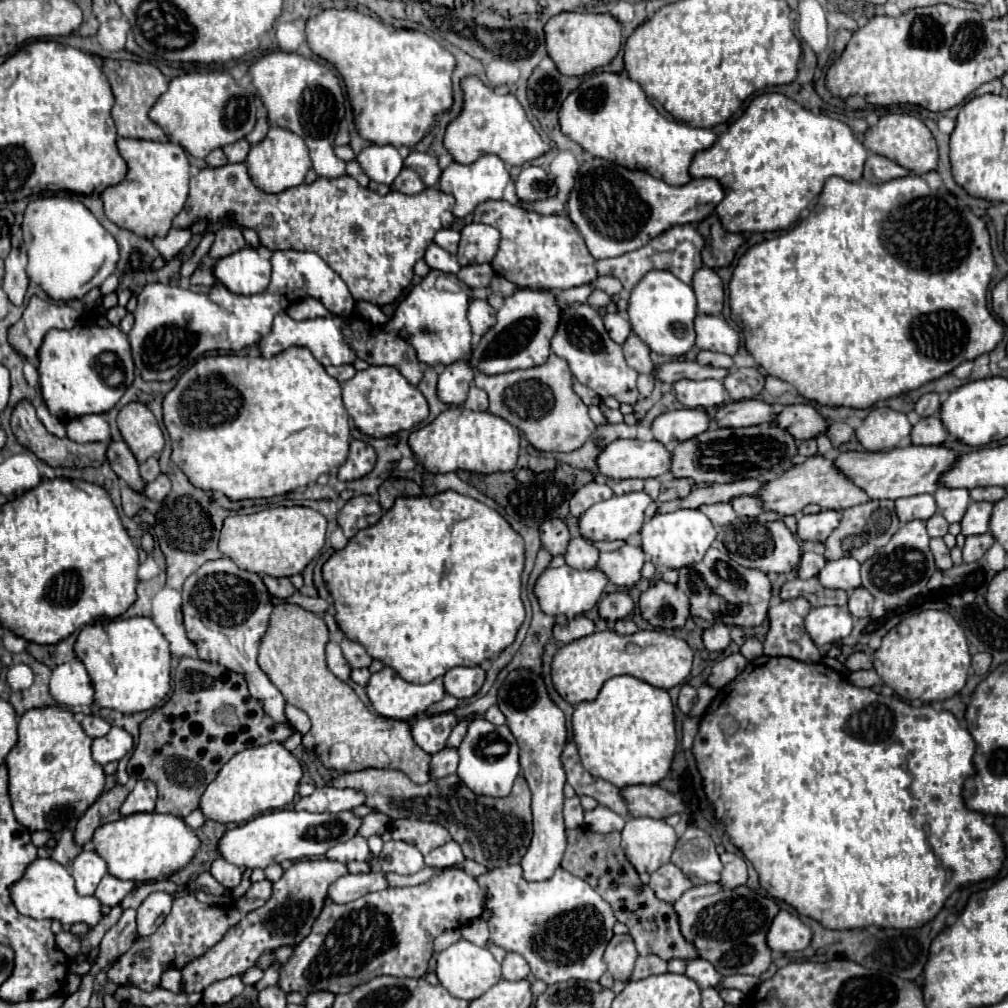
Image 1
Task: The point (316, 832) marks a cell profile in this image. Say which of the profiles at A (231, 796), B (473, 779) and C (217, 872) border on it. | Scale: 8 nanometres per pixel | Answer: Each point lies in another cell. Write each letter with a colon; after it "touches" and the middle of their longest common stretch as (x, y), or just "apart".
A: touches (254, 816)
B: apart
C: touches (231, 863)

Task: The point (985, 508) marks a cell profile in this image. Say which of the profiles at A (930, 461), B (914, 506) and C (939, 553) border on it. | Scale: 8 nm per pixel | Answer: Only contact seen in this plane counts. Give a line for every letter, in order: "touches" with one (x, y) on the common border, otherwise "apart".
A: apart
B: apart
C: apart

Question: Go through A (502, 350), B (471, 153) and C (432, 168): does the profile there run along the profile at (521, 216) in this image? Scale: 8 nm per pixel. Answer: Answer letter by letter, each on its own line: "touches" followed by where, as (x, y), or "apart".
A: touches (536, 289)
B: apart
C: apart

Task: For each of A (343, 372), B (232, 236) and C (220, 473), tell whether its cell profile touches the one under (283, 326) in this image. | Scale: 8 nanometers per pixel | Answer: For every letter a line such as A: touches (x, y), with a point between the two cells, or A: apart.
A: touches (338, 365)
B: apart
C: touches (292, 346)

